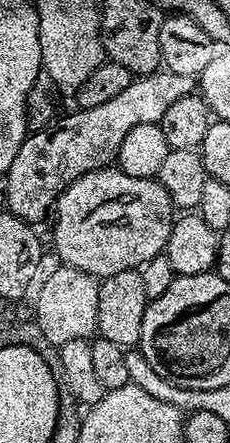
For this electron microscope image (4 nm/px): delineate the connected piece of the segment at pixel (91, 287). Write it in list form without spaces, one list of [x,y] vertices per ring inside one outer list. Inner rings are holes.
[[[60,266],[41,286],[41,294],[33,302],[35,308],[34,323],[38,324],[41,334],[49,338],[53,345],[73,342],[74,340],[86,340],[96,335],[97,329],[97,294],[100,281],[94,276],[85,274],[76,268]]]

